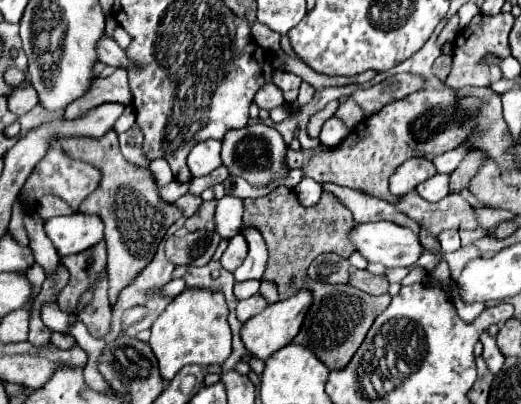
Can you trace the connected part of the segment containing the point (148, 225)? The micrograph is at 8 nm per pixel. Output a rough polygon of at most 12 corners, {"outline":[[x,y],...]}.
{"outline":[[118,136],[72,138],[64,152],[102,172],[78,212],[104,222],[108,296],[152,262],[182,210]]}

